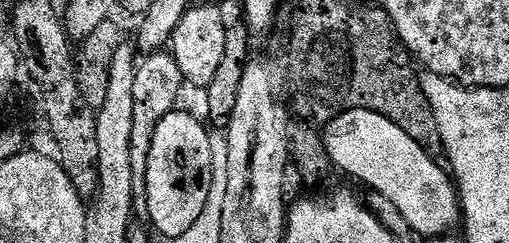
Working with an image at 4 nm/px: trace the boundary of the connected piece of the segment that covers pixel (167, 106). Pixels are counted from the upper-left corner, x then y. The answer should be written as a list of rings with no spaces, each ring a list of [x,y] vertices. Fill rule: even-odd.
[[[150,53],[146,59],[137,64],[132,81],[132,193],[134,194],[134,213],[138,217],[149,216],[146,204],[146,174],[148,173],[148,157],[152,153],[152,137],[156,133],[156,125],[164,121],[164,117],[179,106],[178,94],[184,88],[184,80],[180,73],[180,65],[176,65],[174,56],[169,53]]]

